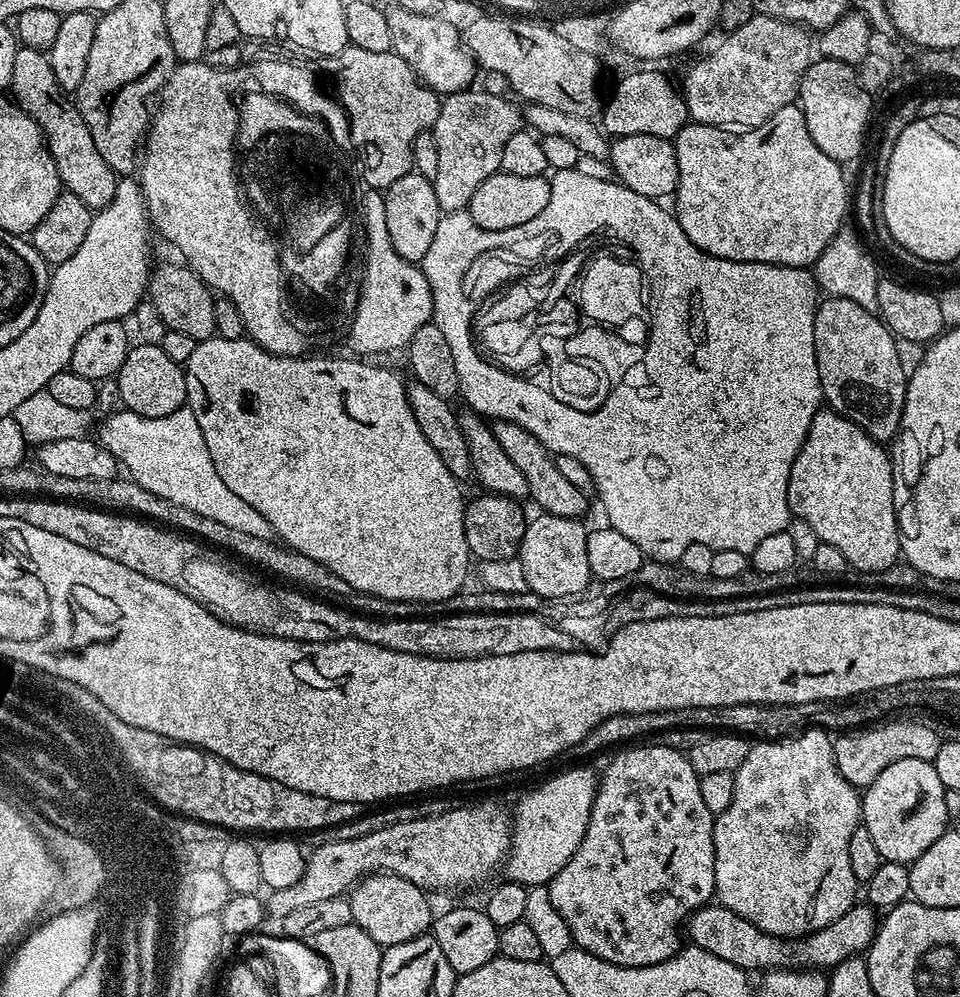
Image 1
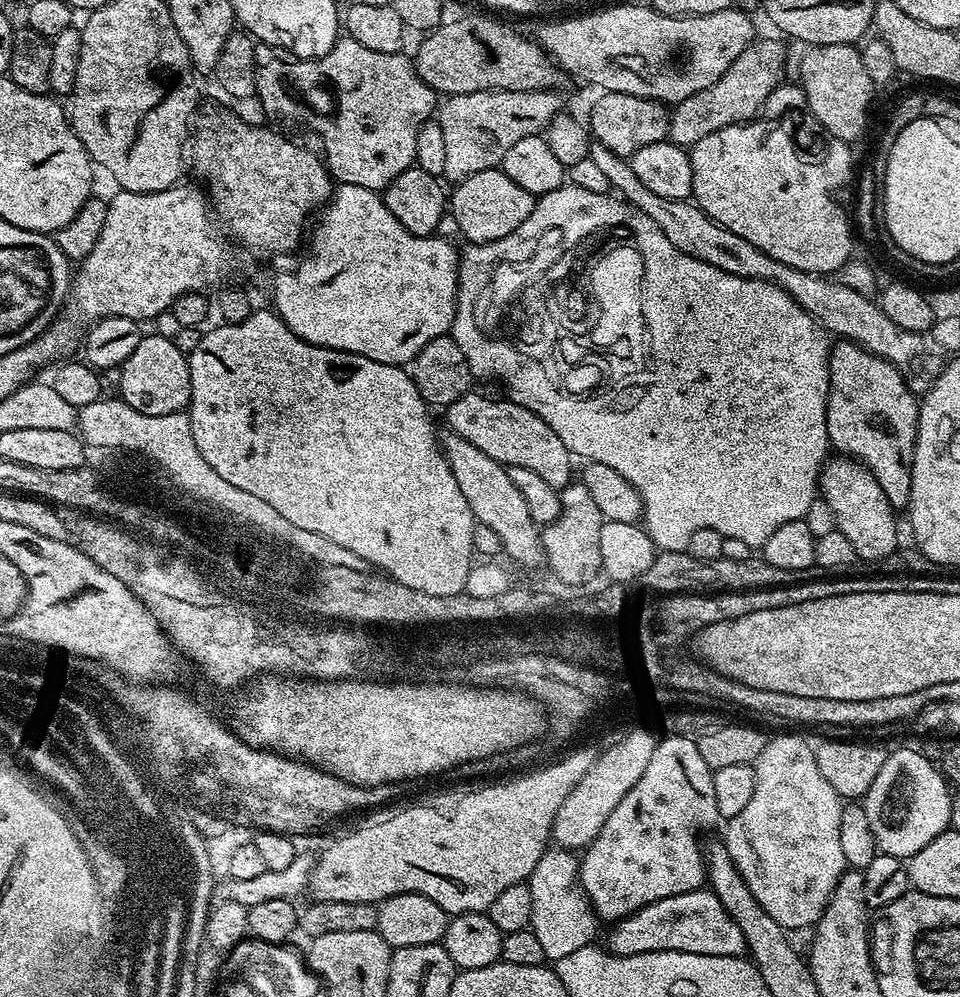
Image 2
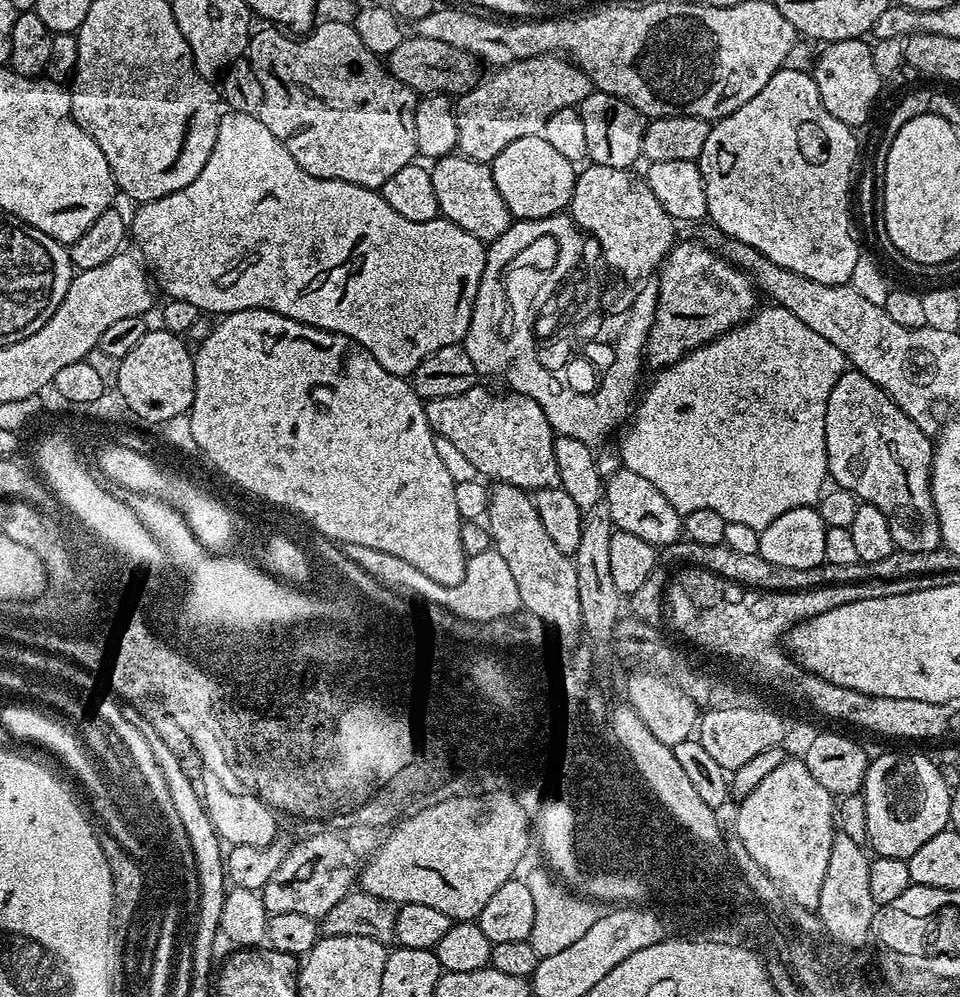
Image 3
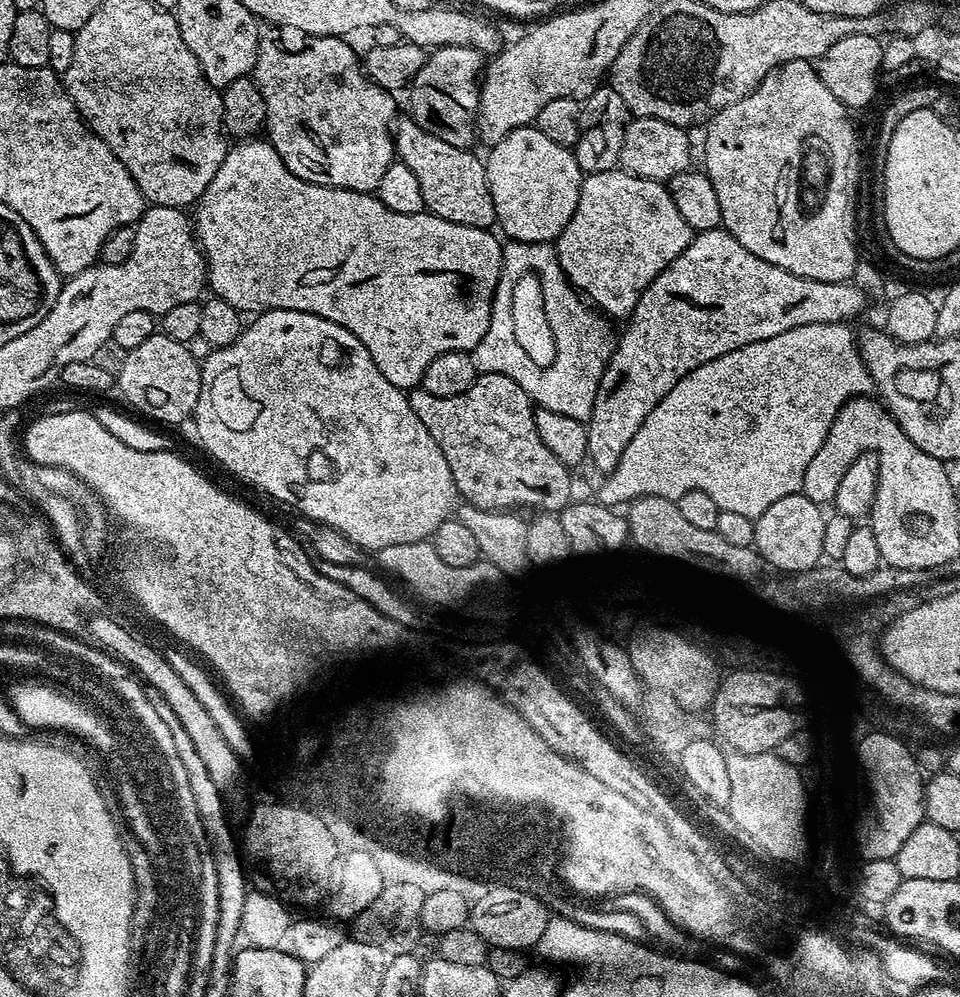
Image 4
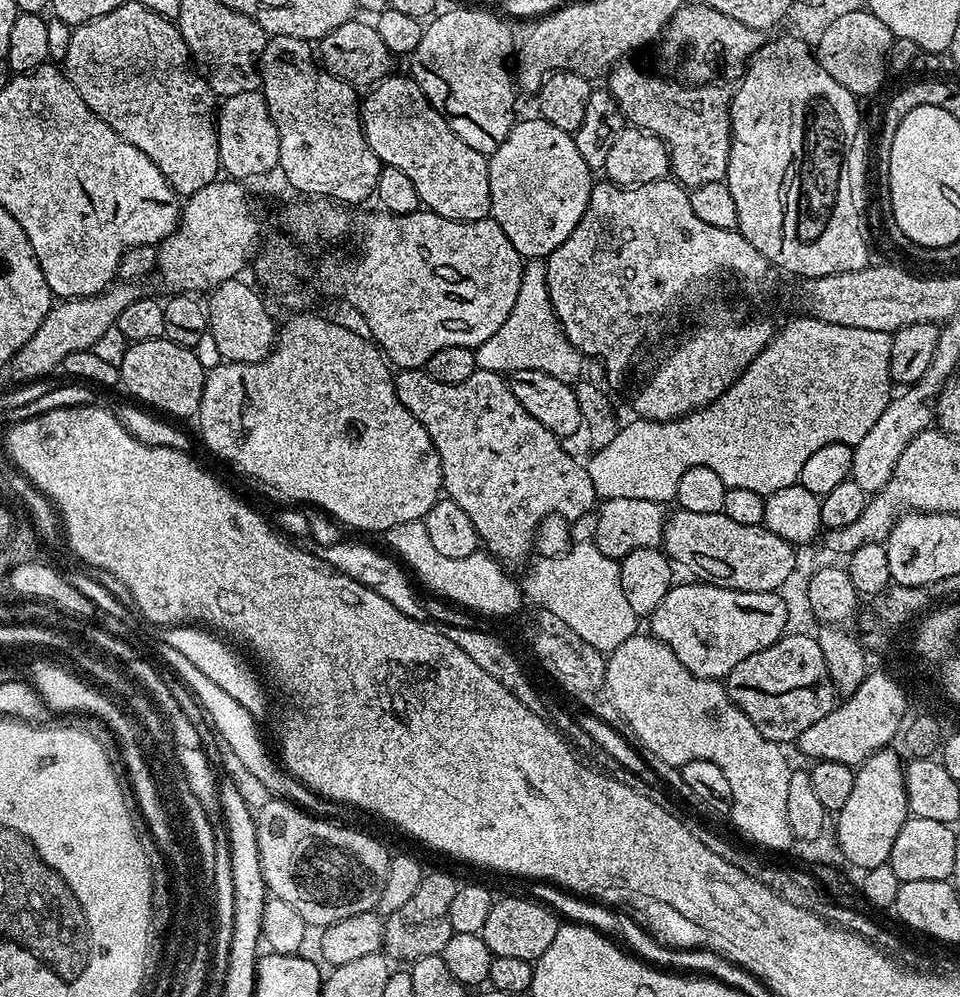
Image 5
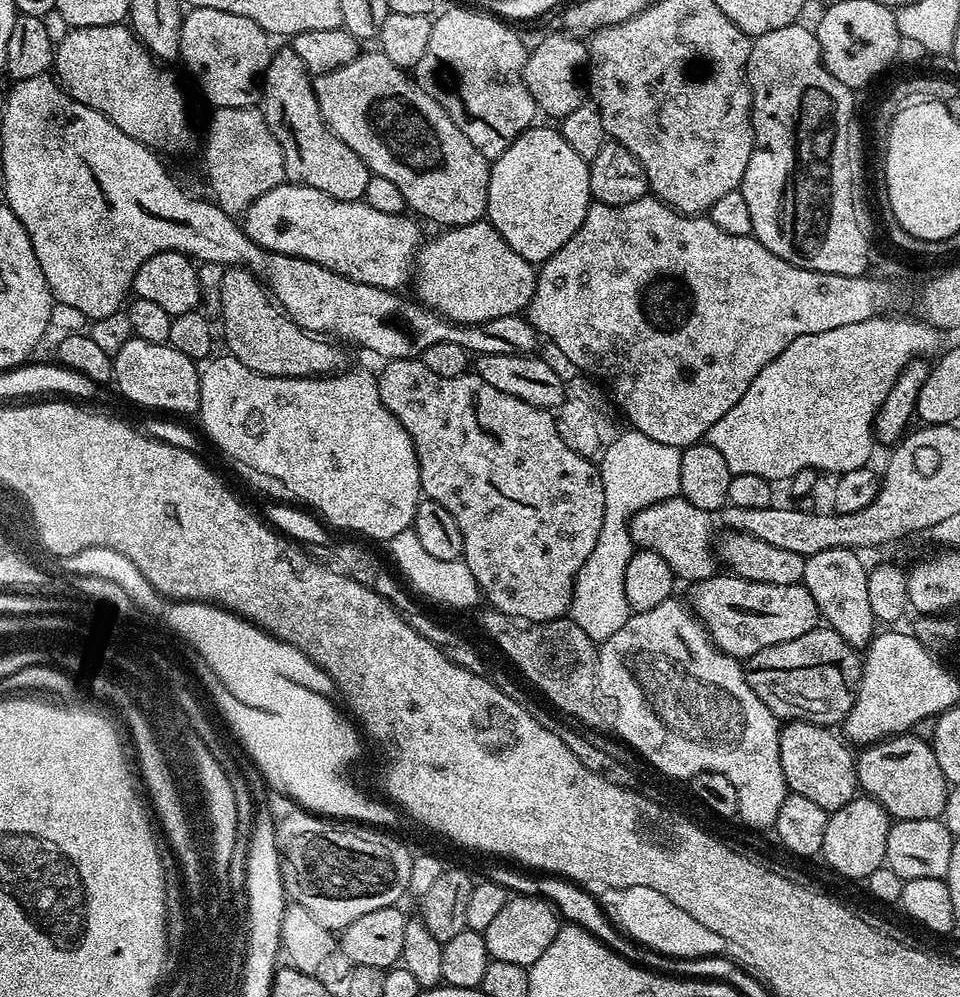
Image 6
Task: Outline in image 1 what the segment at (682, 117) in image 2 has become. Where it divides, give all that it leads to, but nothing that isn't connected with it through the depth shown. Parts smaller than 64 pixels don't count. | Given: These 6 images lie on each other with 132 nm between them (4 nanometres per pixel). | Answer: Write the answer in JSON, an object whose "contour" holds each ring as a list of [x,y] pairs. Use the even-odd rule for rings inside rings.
{"contour":[[[759,14],[752,16],[744,26],[727,33],[723,37],[725,40],[705,60],[698,61],[689,70],[688,77],[682,83],[689,117],[698,124],[729,130],[747,130],[762,126],[762,122],[782,110],[782,106],[793,103],[799,97],[800,81],[804,79],[804,71],[814,59],[814,40],[808,35],[810,32],[807,27]]]}

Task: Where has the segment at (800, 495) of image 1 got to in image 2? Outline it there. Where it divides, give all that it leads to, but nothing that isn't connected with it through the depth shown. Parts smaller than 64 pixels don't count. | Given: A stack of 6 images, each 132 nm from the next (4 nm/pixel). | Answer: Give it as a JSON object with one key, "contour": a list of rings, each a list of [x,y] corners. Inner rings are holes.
{"contour":[[[851,458],[829,459],[820,473],[818,488],[824,503],[830,506],[834,514],[836,529],[846,534],[861,561],[878,561],[898,548],[897,513],[886,498],[882,486],[878,486],[878,478],[874,478],[872,471],[864,467],[860,461]]]}

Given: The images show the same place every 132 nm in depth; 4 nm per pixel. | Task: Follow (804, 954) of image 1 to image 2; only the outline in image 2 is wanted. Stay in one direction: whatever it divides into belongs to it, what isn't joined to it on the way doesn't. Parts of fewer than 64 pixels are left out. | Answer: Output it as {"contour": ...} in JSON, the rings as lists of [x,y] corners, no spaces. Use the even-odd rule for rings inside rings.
{"contour":[[[707,887],[696,888],[662,902],[650,902],[634,914],[615,921],[608,932],[607,951],[616,956],[646,954],[674,950],[682,954],[710,954],[718,958],[744,956],[748,951],[746,938],[738,930],[738,922],[726,914],[722,902]]]}

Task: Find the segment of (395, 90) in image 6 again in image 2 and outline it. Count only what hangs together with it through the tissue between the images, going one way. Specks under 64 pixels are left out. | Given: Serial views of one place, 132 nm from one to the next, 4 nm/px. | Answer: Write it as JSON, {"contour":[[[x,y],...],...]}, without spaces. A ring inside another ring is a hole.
{"contour":[[[503,167],[478,170],[478,174],[470,174],[453,188],[456,189],[453,192],[451,189],[450,192],[450,215],[456,219],[459,235],[464,235],[468,244],[489,244],[498,238],[506,238],[506,234],[514,234],[514,230],[518,230],[518,226],[522,226],[522,222],[530,218],[537,202],[537,197],[522,190],[522,186],[514,182],[514,178],[504,173]]]}

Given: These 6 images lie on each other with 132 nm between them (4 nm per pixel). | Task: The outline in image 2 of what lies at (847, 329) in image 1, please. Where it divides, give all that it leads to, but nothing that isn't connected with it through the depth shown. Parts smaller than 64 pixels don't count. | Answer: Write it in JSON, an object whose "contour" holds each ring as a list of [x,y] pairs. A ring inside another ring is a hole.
{"contour":[[[840,340],[831,345],[828,353],[828,409],[826,430],[828,443],[841,457],[860,461],[878,478],[878,486],[892,503],[893,509],[907,509],[910,498],[910,478],[916,445],[916,427],[920,417],[917,393],[911,392],[897,368],[881,356],[873,356],[853,340]]]}

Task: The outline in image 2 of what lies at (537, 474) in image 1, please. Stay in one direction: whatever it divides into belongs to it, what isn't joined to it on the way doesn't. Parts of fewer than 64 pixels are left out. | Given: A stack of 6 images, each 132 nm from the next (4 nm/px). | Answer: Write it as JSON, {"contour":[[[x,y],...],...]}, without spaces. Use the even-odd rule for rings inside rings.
{"contour":[[[479,390],[467,392],[462,398],[450,402],[443,409],[444,420],[447,427],[458,434],[466,442],[478,446],[482,454],[490,454],[499,464],[508,468],[522,466],[522,470],[530,470],[533,474],[539,474],[545,482],[550,482],[554,489],[562,489],[567,484],[573,483],[572,453],[562,446],[562,438],[534,414],[534,410],[526,410],[526,406],[516,404],[507,398],[491,400],[483,396]]]}

